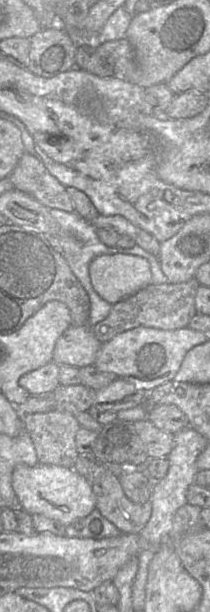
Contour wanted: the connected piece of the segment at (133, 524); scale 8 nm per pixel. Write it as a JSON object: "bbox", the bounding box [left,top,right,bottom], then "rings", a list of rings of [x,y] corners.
{"bbox":[91,473,152,534],"rings":[[[104,473],[91,486],[96,496],[96,508],[121,533],[139,534],[145,528],[152,514],[152,504],[150,501],[136,504],[129,500],[119,476]]]}

